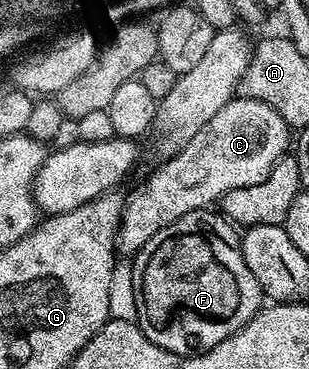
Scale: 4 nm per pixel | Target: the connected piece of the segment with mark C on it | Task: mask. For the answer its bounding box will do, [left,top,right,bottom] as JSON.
[117,96,292,255]

